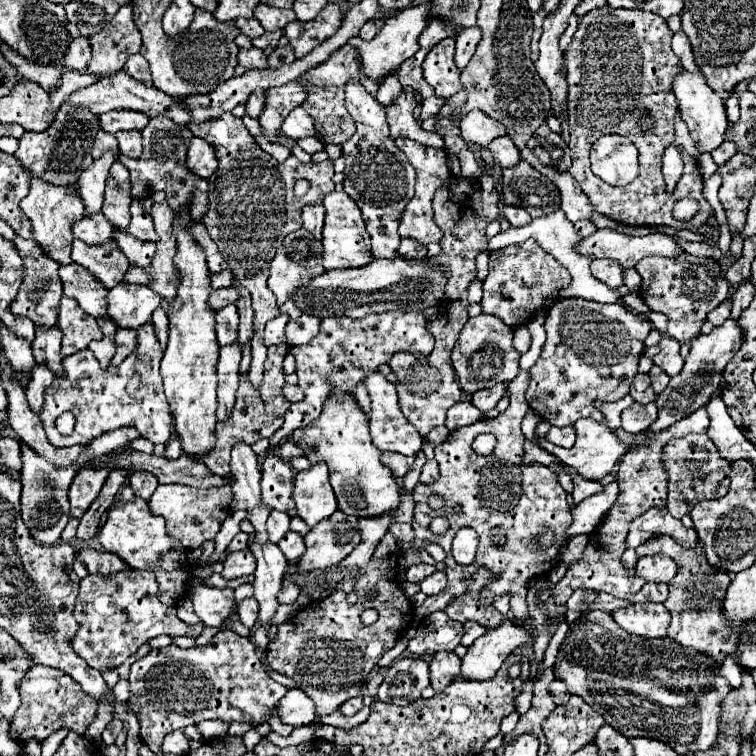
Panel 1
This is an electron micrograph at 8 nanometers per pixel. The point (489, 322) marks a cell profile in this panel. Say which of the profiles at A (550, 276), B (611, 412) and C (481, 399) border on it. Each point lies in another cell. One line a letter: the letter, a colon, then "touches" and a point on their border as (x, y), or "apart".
A: touches (500, 319)
B: apart
C: touches (489, 386)

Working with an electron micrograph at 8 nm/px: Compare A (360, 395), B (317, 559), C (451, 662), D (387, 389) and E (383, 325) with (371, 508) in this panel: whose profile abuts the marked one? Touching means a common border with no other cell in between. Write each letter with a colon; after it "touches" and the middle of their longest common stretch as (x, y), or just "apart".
A: touches (358, 405)
B: touches (348, 513)
C: apart
D: touches (370, 437)
E: touches (321, 409)

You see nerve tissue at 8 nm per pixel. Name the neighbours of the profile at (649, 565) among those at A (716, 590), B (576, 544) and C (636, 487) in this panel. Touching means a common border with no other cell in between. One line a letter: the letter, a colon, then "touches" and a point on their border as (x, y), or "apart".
A: touches (668, 557)
B: apart
C: touches (638, 576)

